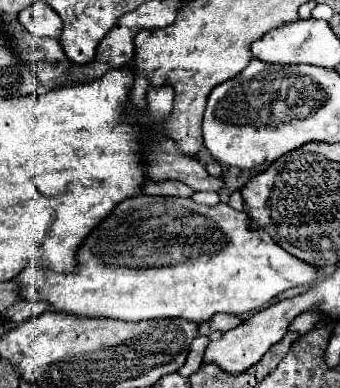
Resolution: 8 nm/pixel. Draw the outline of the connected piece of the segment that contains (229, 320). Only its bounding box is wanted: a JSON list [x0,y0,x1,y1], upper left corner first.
[199,314,241,334]

